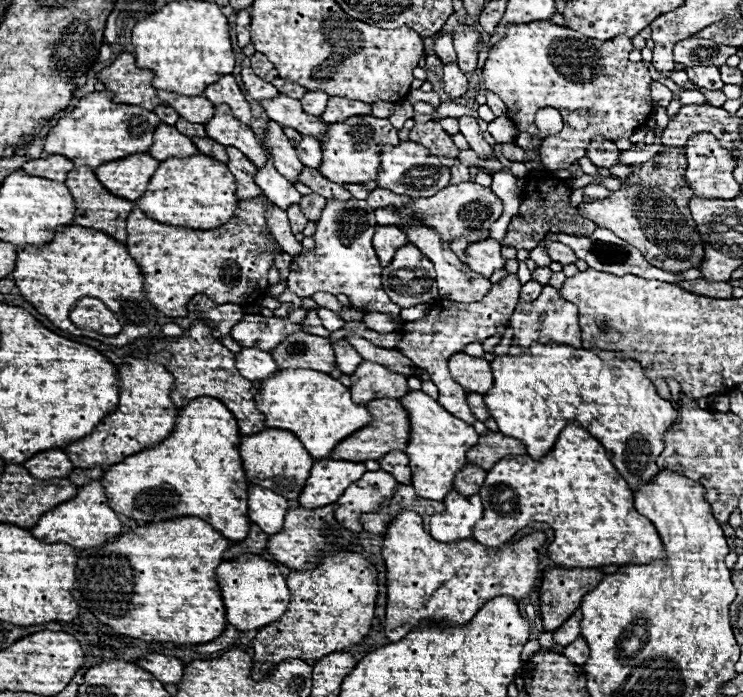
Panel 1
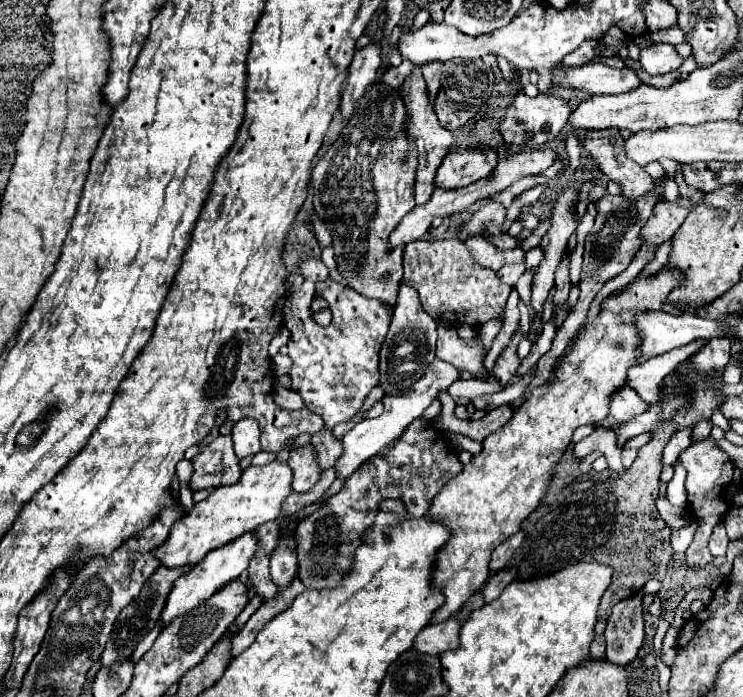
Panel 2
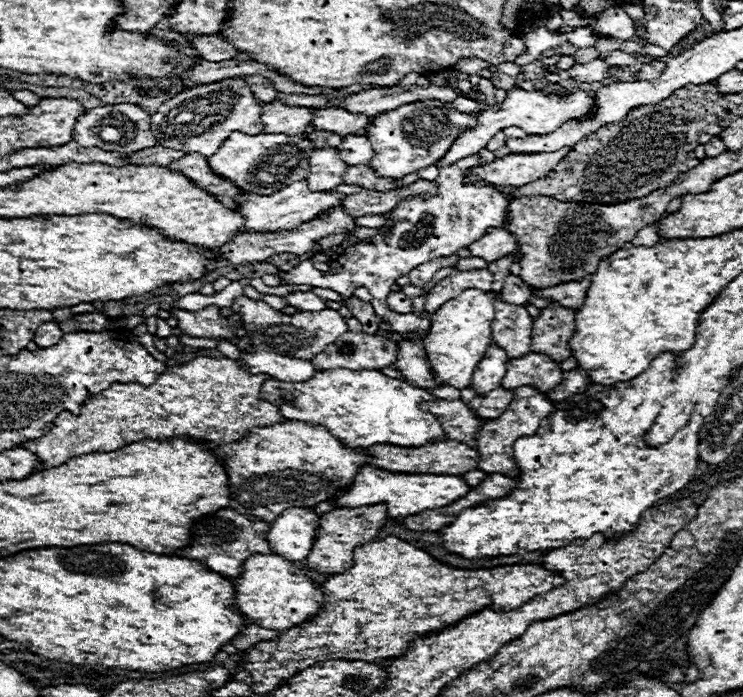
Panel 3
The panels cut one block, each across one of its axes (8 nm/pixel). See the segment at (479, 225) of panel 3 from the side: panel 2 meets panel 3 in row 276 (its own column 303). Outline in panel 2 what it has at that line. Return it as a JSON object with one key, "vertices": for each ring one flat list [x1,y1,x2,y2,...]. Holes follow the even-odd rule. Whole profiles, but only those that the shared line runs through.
{"vertices":[[360,294,360,304,368,304,368,320,356,310,344,312,344,322,338,328,322,328,316,322,294,322,294,316,284,316,284,326,292,332,288,342,288,356,294,360,290,370,292,390,296,390,308,408,322,416,328,428,348,422,362,406,366,394,378,384,378,352,390,326,392,306,364,298]]}

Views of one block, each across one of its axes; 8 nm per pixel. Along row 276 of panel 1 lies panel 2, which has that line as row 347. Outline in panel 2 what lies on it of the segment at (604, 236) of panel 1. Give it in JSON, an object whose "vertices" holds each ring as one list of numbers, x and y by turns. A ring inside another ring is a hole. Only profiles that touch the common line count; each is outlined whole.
{"vertices":[[662,312,638,314,636,326,644,338,642,360,664,354,678,346,686,346,698,338,716,338,722,330,720,326,714,326,712,320,704,320,694,312,686,312,682,316,670,316]]}

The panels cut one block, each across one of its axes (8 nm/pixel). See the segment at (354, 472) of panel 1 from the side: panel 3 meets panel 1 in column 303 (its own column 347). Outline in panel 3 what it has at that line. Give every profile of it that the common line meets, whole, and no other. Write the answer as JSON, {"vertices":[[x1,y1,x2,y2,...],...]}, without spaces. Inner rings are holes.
{"vertices":[[364,466,356,474,356,482,338,494,334,500,340,508,358,508,368,504,386,502,390,518,406,518,412,514,420,514,424,510,438,510,442,506,450,506,458,498,464,498,472,490,470,484,464,482,462,476,432,476,432,474,390,474,386,470,378,470,372,466]]}

